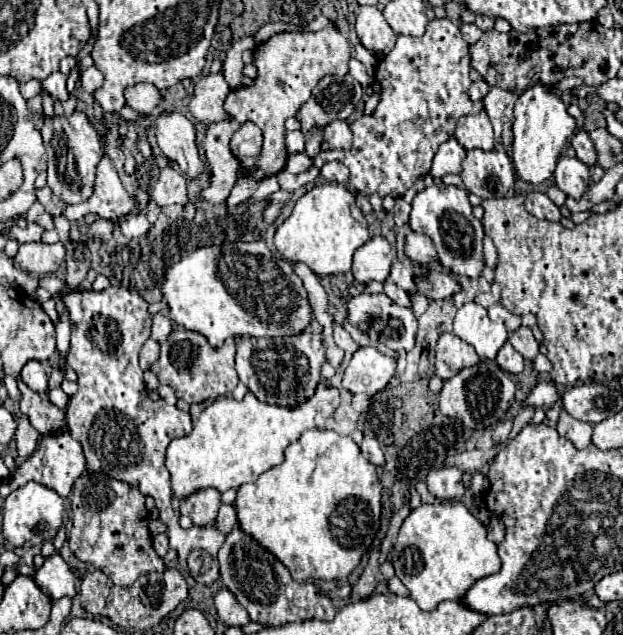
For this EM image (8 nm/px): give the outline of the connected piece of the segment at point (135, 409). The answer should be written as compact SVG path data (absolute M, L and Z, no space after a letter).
M109 286L101 292L71 292L65 296L65 304L69 308L71 316L71 348L67 354L67 366L71 366L77 372L77 384L79 390L75 396L69 398L67 408L65 408L65 418L67 418L67 428L75 440L81 442L83 454L87 458L87 468L89 470L99 470L103 474L111 474L111 478L119 478L131 486L137 486L143 490L143 494L149 494L155 498L155 504L161 512L159 520L167 524L167 536L169 536L169 546L179 554L179 565L187 571L187 558L192 550L201 549L211 554L213 564L211 570L195 576L197 582L201 584L213 584L219 578L219 564L217 564L217 550L223 544L225 534L219 532L215 526L192 526L189 530L181 530L177 522L177 514L171 508L171 476L165 466L165 452L171 440L181 438L191 434L191 416L189 412L179 410L177 406L169 406L163 400L149 400L147 388L143 384L143 370L139 368L139 350L143 342L151 336L151 314L147 312L147 302L137 294L129 292L117 286Z

